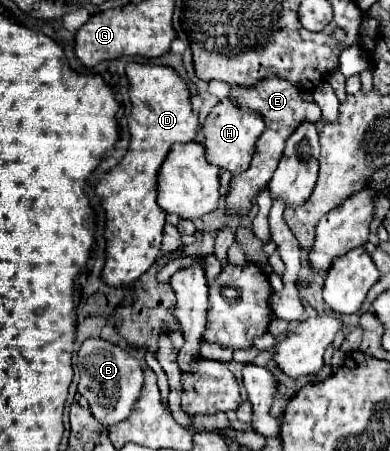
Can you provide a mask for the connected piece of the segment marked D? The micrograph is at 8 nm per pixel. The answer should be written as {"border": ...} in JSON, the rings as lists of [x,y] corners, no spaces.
{"border":[[[130,62],[126,66],[126,78],[130,82],[132,102],[128,116],[128,152],[118,166],[94,184],[94,194],[106,212],[106,264],[102,268],[102,280],[112,288],[136,282],[160,258],[166,212],[156,204],[156,176],[170,146],[190,142],[198,132],[198,116],[190,106],[190,90],[172,68]]]}

